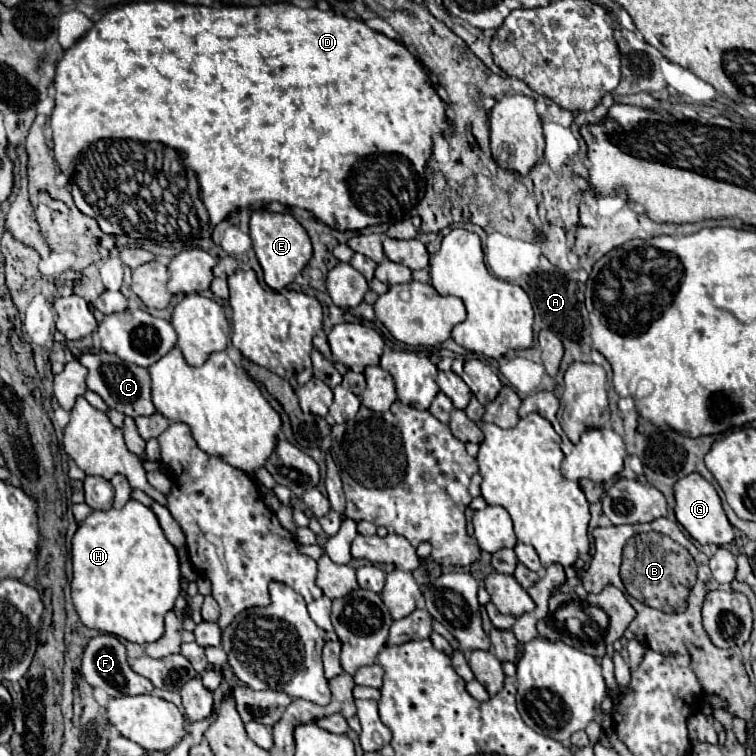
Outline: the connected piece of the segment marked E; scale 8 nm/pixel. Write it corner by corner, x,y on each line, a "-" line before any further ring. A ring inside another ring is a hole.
254,210
250,214
250,238
252,238
252,248
256,252
256,258
264,270
264,282
276,292
284,290
290,282
294,282
296,274
300,274
302,268
312,258
310,238
302,228
302,224
292,214

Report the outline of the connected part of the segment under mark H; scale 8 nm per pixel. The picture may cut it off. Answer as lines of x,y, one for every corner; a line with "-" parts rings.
128,500
120,510
92,512
72,538
72,566
72,600
84,626
136,644
156,642
164,634
164,614
174,608
180,596
180,562
176,548
166,540
156,514
148,506

